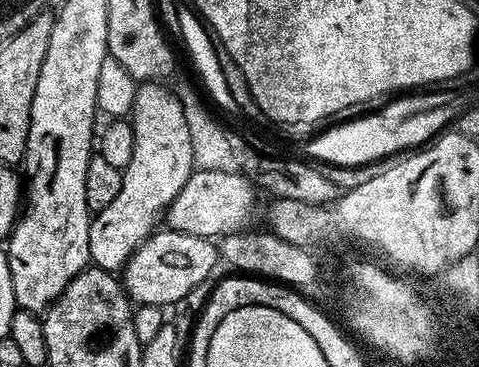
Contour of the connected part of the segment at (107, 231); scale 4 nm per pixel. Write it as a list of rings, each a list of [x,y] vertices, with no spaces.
[[[147,82],[136,87],[135,101],[129,113],[133,130],[133,154],[129,166],[123,169],[121,194],[117,194],[117,198],[113,198],[113,202],[109,202],[105,210],[96,212],[91,217],[89,226],[91,264],[112,274],[123,269],[127,265],[127,259],[160,227],[161,217],[173,202],[173,198],[181,194],[181,186],[185,186],[195,168],[193,145],[190,142],[189,125],[185,120],[182,102],[171,88],[163,87],[167,86],[159,82]]]

